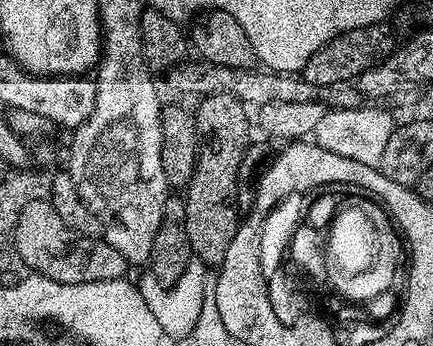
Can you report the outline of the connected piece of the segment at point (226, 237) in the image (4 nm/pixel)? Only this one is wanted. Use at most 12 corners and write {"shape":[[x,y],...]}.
{"shape":[[203,96],[194,107],[203,162],[186,237],[219,265],[238,226],[236,182],[249,108]]}

